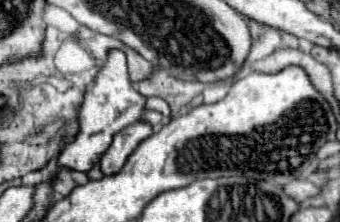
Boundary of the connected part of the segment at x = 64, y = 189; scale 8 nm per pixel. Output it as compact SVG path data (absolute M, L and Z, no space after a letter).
M58 170L58 174L52 178L52 186L54 186L56 194L68 196L72 192L72 188L76 186L76 182L70 178L68 170Z

